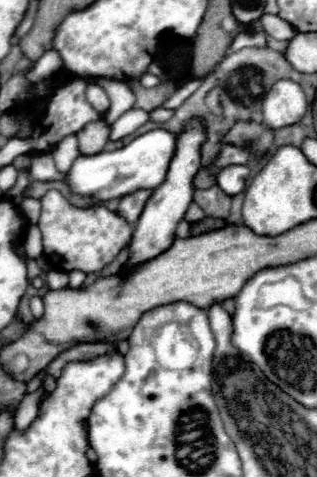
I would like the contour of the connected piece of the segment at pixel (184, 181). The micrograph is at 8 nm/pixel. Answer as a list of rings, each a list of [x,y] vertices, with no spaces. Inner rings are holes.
[[[192,121],[188,125],[188,129],[184,129],[178,135],[176,155],[170,163],[168,177],[160,187],[154,189],[152,197],[146,201],[146,207],[134,227],[130,243],[128,243],[128,261],[122,265],[120,271],[126,271],[126,267],[134,267],[134,263],[146,263],[146,259],[154,259],[154,255],[160,255],[162,251],[166,251],[166,247],[170,247],[170,243],[174,241],[176,227],[182,221],[184,213],[188,211],[188,205],[192,203],[192,195],[194,195],[192,177],[200,169],[200,145],[204,143],[204,139],[206,139],[206,135],[200,127],[200,121]]]

